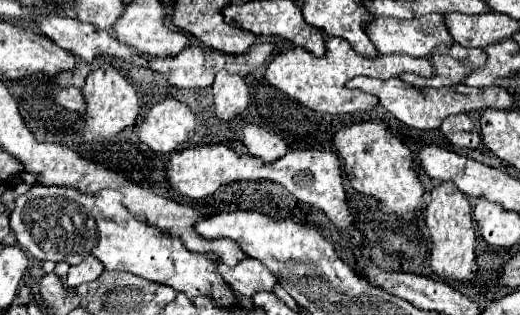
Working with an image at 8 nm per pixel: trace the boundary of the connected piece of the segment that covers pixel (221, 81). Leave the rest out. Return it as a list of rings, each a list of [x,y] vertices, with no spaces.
[[[218,73],[212,85],[216,115],[222,121],[228,121],[242,113],[250,103],[250,87],[242,75],[236,73]]]

